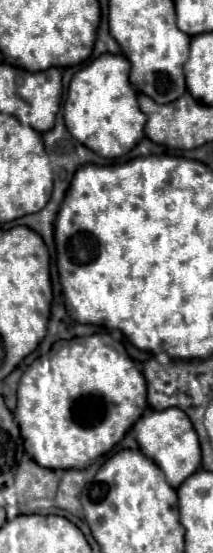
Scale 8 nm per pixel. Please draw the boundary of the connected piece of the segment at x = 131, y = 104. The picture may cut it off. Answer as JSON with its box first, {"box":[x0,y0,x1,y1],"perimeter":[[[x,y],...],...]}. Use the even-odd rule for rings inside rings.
{"box":[64,53,146,157],"perimeter":[[[104,53],[90,65],[74,73],[64,103],[66,129],[82,145],[102,157],[126,155],[142,137],[146,115],[138,107],[136,91],[128,81],[130,61],[124,55]]]}

